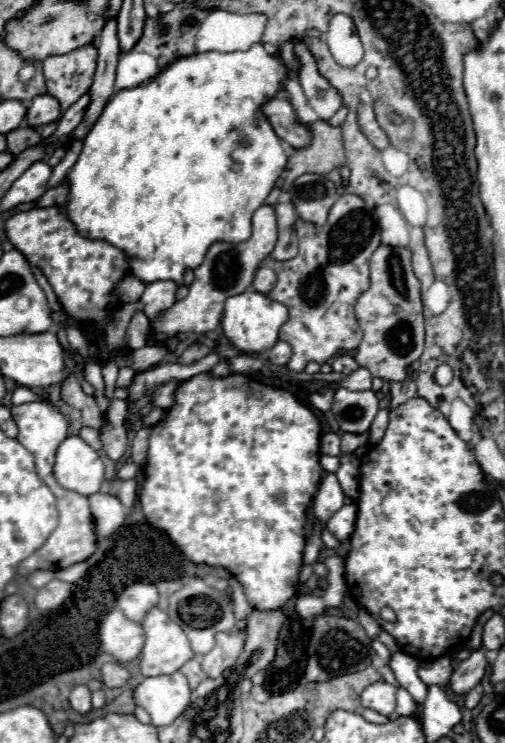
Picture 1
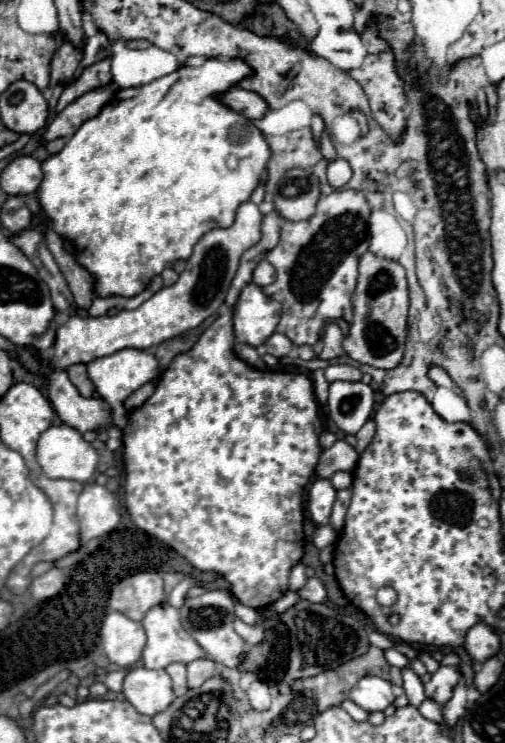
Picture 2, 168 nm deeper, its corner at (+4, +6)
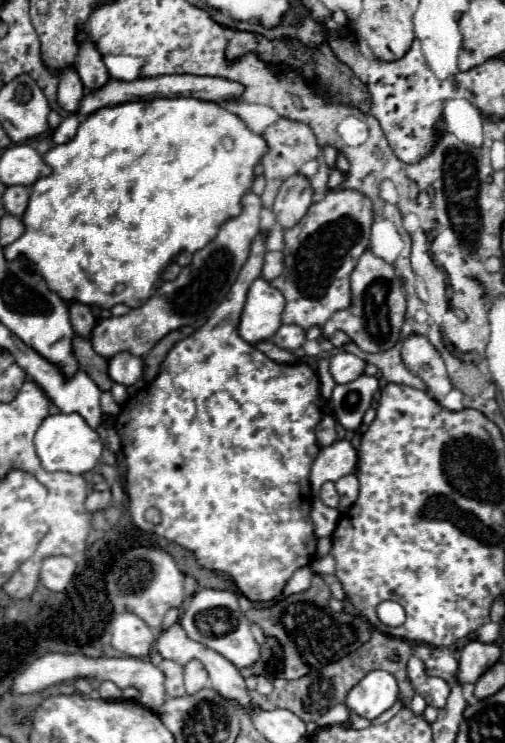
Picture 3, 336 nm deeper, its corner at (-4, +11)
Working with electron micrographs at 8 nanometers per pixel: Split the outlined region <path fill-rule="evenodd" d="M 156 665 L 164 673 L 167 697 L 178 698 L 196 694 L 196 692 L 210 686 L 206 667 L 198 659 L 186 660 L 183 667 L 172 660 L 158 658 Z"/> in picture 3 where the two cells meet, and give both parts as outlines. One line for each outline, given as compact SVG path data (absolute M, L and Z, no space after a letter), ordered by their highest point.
M158 658L156 665L164 673L167 697L178 698L187 695L184 685L184 667L182 665L161 658Z
M186 660L184 666L184 685L187 695L196 694L196 692L210 686L209 674L200 660Z

